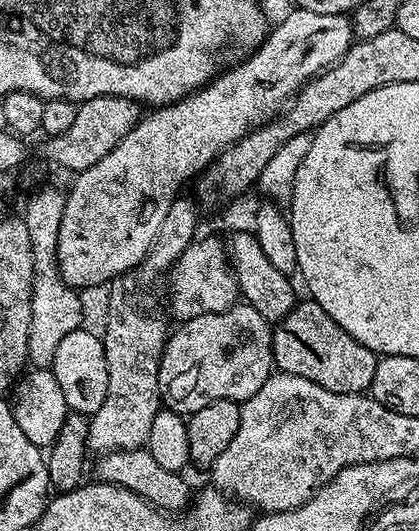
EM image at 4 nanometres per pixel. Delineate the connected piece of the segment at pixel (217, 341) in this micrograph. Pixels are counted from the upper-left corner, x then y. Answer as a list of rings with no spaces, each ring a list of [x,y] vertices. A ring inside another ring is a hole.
[[[236,304],[225,308],[225,312],[209,312],[205,316],[193,316],[178,323],[179,327],[172,329],[167,335],[167,343],[163,346],[163,355],[161,356],[161,364],[159,365],[159,393],[165,399],[166,405],[173,413],[182,416],[190,416],[201,412],[201,408],[205,408],[208,404],[213,404],[213,400],[233,400],[237,403],[249,401],[257,392],[257,388],[261,388],[261,384],[265,384],[265,380],[269,380],[275,366],[275,357],[273,356],[273,348],[271,347],[272,323],[265,320],[265,316],[261,316],[261,312],[257,312],[257,308],[246,304]]]

